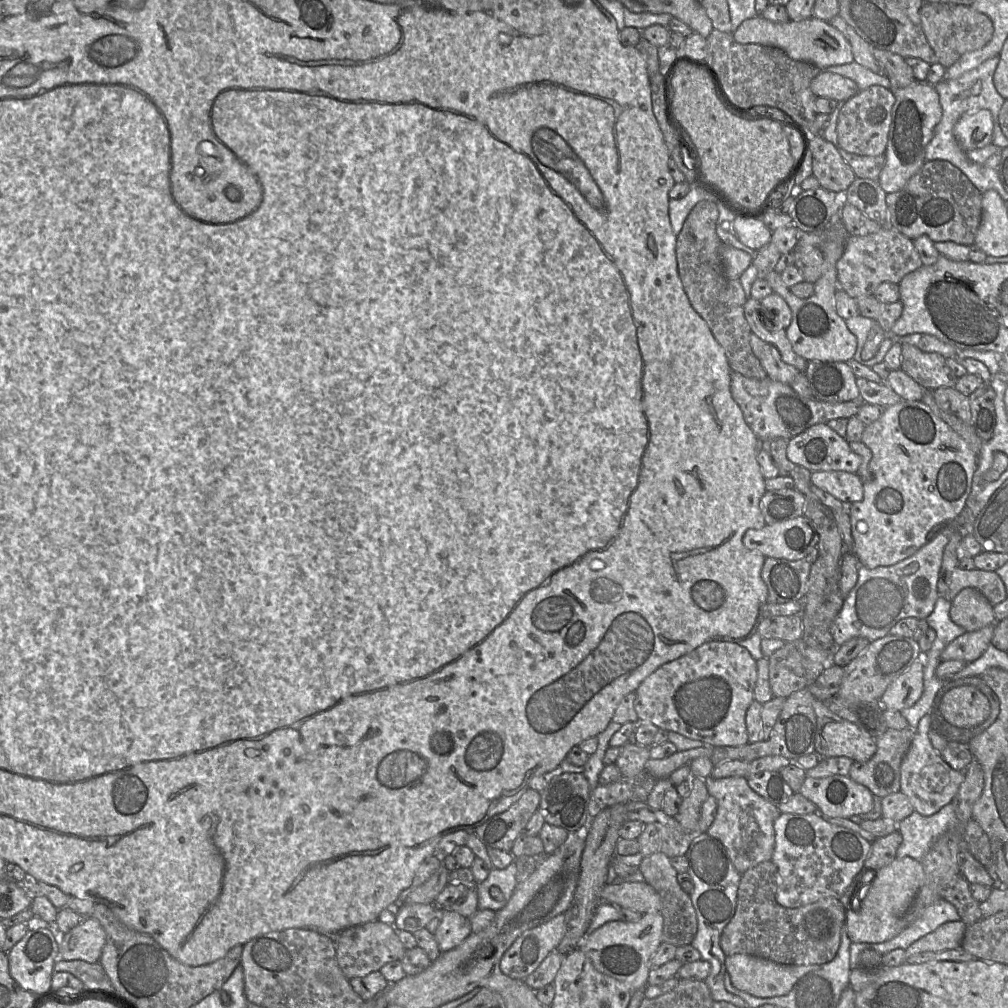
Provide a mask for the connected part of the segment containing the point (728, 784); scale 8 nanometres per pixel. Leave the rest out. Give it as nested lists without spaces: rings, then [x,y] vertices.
[[[710,776],[705,779],[705,784],[708,794],[714,797],[717,803],[715,819],[707,833],[724,845],[735,869],[740,874],[743,874],[748,869],[762,862],[771,861],[775,847],[774,822],[781,814],[778,807],[753,791],[748,785],[746,777],[715,779]]]

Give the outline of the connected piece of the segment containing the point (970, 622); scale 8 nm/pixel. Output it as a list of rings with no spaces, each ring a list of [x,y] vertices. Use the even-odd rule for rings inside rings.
[[[966,587],[952,600],[949,615],[955,624],[966,631],[976,631],[996,625],[993,607],[979,590]]]

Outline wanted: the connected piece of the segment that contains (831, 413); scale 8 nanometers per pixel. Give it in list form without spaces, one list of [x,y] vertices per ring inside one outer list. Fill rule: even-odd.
[[[731,371],[731,394],[740,407],[745,422],[760,441],[775,438],[790,440],[815,424],[827,424],[837,418],[855,416],[866,402],[857,398],[848,402],[824,402],[797,394],[789,384],[775,381],[768,376],[762,380],[747,378]]]

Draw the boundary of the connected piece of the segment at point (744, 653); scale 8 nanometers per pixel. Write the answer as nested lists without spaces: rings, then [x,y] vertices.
[[[711,641],[671,661],[649,675],[635,691],[634,708],[639,723],[651,723],[666,731],[699,740],[708,747],[743,746],[748,742],[746,712],[754,701],[757,662],[750,652],[737,643]]]

